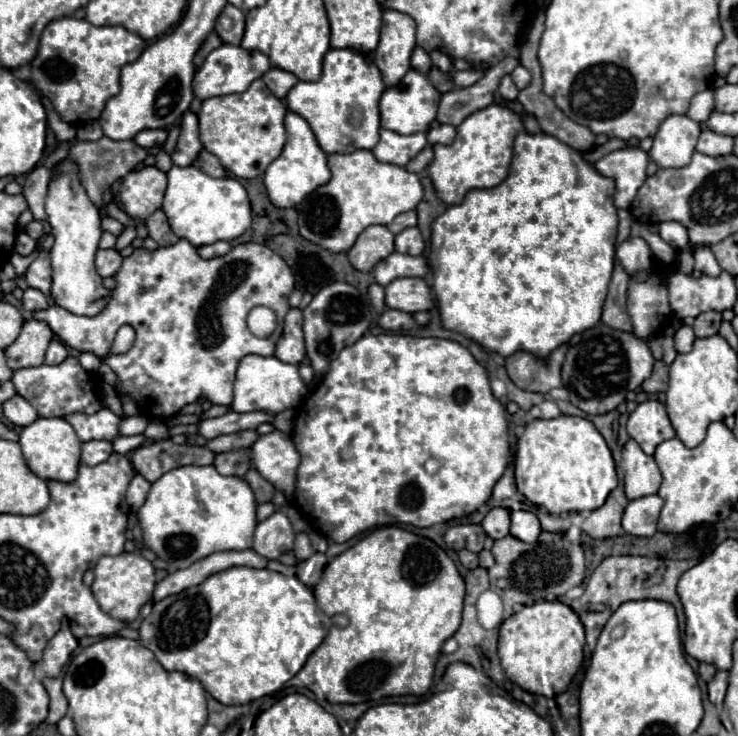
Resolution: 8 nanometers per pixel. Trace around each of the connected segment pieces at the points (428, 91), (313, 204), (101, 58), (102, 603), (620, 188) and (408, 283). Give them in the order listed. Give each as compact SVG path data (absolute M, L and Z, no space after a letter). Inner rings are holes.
M411 69L397 85L385 89L381 101L379 101L379 111L381 111L381 127L397 131L401 135L411 135L419 131L427 131L431 127L431 121L437 115L439 109L439 99L441 93L431 87L427 77L415 69Z
M371 151L329 155L331 181L311 193L299 207L299 233L333 253L349 251L359 233L369 225L389 225L395 215L413 211L423 197L421 179L405 167L381 163ZM341 205L341 209L339 209ZM341 213L341 225L339 225Z
M61 17L45 27L39 53L31 61L31 77L27 83L51 101L53 109L65 123L98 120L107 99L119 93L121 67L139 59L141 51L143 39L129 33L125 27L95 27L85 19Z
M121 553L121 555L103 555L95 565L95 581L91 591L99 607L119 621L133 621L139 615L139 609L149 601L155 587L155 567L141 553Z
M639 147L611 151L609 155L601 157L595 163L595 169L601 175L611 177L617 183L613 195L617 209L627 209L633 203L637 189L647 179L647 163L649 163L649 155Z
M395 279L385 287L385 303L391 309L417 313L437 307L431 287L423 279Z

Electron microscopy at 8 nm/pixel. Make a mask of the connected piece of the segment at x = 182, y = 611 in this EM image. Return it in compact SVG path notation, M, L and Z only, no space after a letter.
M231 567L211 575L199 587L179 595L169 595L153 605L149 617L139 627L139 643L151 649L167 671L181 671L201 681L201 685L223 705L245 705L259 697L271 695L305 665L307 657L325 639L323 611L313 591L297 577L285 577L269 569Z

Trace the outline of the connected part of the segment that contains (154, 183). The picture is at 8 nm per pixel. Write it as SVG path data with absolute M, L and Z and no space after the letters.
M155 165L143 167L123 177L121 189L117 193L119 199L117 203L129 217L147 219L147 215L161 209L165 189L167 189L167 175Z

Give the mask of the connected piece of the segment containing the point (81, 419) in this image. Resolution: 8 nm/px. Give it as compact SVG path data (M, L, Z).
M103 407L101 411L97 411L95 415L85 415L85 413L75 413L75 415L67 415L65 417L77 437L81 441L91 441L91 439L103 439L103 441L109 441L113 443L117 437L119 437L119 423L121 423L121 417L115 415L111 409Z

